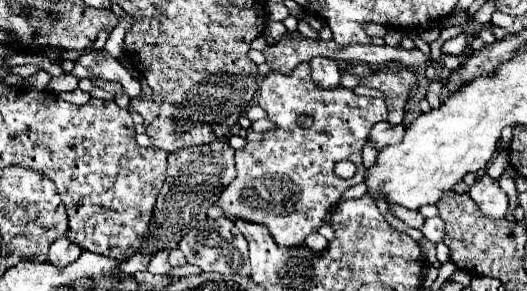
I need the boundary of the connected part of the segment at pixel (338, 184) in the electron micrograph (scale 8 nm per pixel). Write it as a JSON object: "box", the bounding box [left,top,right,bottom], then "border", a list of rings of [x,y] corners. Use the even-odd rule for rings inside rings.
{"box":[218,63,388,247],"border":[[[300,63],[290,73],[278,73],[272,71],[262,79],[260,85],[260,107],[266,109],[268,117],[276,121],[278,129],[266,131],[262,141],[248,141],[242,149],[236,151],[236,171],[238,175],[234,181],[222,191],[218,205],[224,211],[224,217],[228,219],[246,219],[250,223],[262,223],[268,227],[272,239],[276,239],[282,247],[298,247],[304,243],[306,235],[318,231],[318,227],[324,223],[324,217],[330,213],[332,205],[336,205],[342,199],[342,193],[350,189],[352,185],[360,183],[364,179],[364,165],[362,165],[362,147],[366,143],[366,137],[374,123],[386,121],[388,111],[384,105],[384,99],[376,97],[358,97],[350,89],[334,87],[334,89],[318,89],[310,79],[310,65]],[[300,115],[310,115],[314,119],[314,125],[304,129],[296,125],[296,119]],[[336,161],[352,161],[356,165],[356,175],[352,179],[340,179],[334,175],[334,163]]]}

